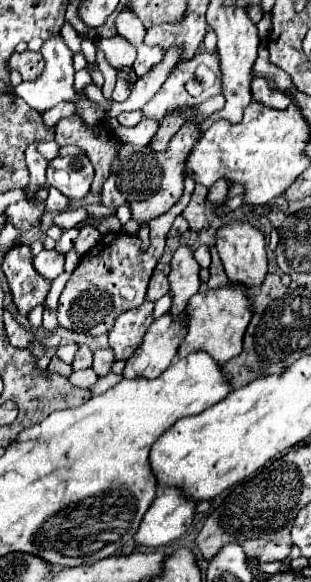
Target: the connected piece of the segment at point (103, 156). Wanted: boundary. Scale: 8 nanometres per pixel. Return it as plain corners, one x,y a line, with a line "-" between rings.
80,116
62,118
56,124
54,140
58,146
74,144
74,146
82,148
88,154
88,158
92,158
92,164
96,170
96,186
92,186
90,194
100,198
102,184
110,176
112,162
118,158
118,152
124,146
124,142
112,130
108,130
104,124
98,124
98,132
96,132

